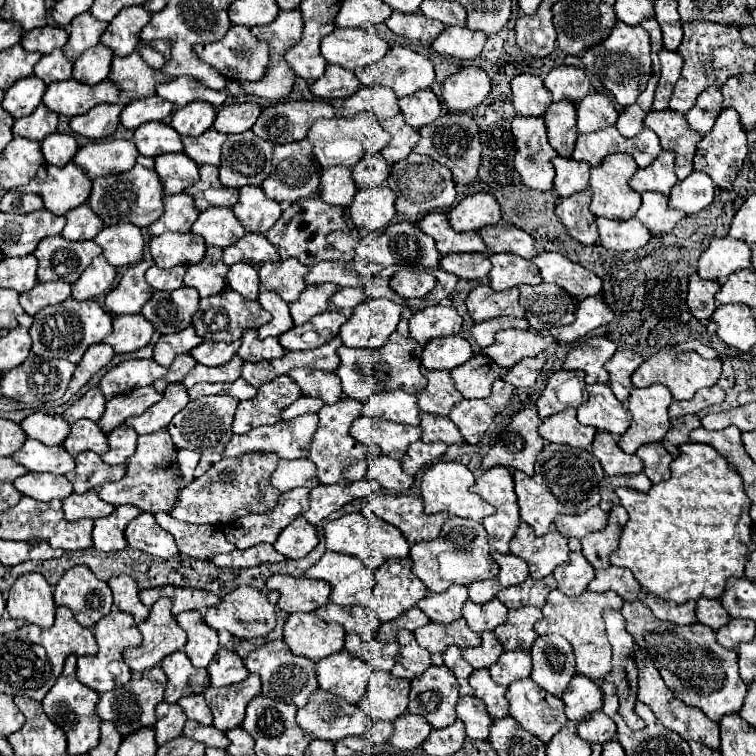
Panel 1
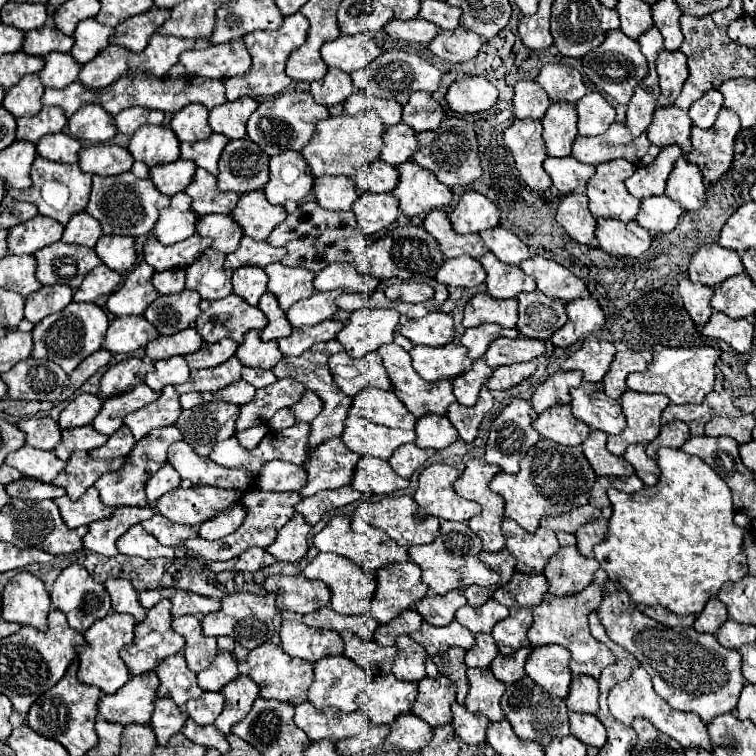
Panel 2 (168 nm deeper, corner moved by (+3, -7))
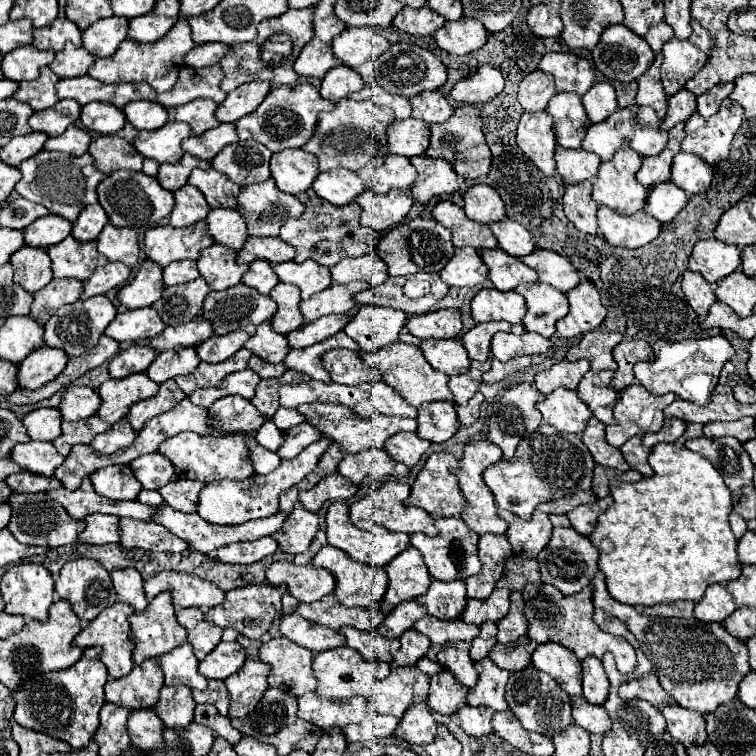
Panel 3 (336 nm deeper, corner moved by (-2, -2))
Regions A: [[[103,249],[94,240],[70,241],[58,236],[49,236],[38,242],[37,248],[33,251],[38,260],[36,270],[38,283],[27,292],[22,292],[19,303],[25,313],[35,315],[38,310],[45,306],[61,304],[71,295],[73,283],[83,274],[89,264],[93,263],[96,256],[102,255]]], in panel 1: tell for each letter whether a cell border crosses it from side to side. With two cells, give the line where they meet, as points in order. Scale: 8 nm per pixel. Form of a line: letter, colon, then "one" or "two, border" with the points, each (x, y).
A: two, border (38, 282), (60, 279), (72, 284)

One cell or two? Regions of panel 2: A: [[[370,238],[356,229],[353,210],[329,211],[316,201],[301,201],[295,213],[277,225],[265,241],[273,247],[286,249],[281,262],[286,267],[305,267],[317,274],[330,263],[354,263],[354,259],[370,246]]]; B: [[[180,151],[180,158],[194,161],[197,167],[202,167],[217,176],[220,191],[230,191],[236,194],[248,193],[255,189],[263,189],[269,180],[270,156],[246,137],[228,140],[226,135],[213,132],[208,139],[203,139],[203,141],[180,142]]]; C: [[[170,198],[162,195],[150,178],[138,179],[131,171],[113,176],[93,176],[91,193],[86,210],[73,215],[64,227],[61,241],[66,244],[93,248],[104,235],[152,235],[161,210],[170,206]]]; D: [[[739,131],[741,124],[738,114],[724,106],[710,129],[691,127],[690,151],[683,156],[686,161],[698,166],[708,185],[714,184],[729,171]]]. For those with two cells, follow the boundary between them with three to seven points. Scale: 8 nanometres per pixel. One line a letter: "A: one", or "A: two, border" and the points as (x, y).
A: one
B: two, border (228, 140), (219, 154), (217, 175)
C: two, border (84, 210), (99, 222), (102, 233)
D: one

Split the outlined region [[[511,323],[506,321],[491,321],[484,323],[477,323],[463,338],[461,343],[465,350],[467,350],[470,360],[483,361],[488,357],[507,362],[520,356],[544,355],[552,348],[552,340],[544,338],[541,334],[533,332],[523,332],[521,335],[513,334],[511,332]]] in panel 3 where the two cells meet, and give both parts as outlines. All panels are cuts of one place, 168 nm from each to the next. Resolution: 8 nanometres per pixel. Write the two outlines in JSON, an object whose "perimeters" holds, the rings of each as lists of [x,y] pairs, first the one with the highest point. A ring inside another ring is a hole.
{"perimeters":[[[[491,321],[477,323],[463,338],[461,343],[467,350],[470,360],[487,360],[490,355],[490,345],[493,335],[497,332],[511,332],[511,323],[506,321]]],[[[497,332],[493,335],[490,345],[491,358],[507,362],[508,360],[515,359],[520,356],[544,355],[552,348],[552,340],[544,338],[541,334],[533,332],[523,332],[521,335],[513,334],[513,332]]]]}

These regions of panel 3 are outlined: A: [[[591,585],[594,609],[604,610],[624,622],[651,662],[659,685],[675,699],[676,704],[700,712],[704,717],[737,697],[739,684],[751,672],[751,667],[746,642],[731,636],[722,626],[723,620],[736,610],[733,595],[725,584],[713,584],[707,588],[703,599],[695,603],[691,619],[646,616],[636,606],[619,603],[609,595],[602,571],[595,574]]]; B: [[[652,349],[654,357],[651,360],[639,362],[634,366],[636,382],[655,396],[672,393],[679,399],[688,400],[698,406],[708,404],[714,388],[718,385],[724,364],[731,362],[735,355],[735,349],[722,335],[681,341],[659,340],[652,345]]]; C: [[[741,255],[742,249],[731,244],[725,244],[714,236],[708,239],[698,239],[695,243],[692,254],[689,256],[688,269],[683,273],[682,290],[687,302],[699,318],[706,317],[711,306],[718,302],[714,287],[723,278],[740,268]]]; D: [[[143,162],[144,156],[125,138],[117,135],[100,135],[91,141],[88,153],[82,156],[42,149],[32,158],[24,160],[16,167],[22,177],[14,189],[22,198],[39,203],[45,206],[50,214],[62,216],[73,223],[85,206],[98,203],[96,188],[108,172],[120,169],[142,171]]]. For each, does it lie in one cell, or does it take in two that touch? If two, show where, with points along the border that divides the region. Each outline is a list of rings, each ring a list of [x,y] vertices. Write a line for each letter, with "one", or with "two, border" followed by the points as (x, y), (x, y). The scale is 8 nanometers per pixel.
A: two, border (694, 617), (701, 621), (716, 621), (721, 624)
B: one
C: two, border (688, 269), (698, 272), (714, 286)
D: two, border (88, 152), (92, 157), (93, 164), (105, 175)

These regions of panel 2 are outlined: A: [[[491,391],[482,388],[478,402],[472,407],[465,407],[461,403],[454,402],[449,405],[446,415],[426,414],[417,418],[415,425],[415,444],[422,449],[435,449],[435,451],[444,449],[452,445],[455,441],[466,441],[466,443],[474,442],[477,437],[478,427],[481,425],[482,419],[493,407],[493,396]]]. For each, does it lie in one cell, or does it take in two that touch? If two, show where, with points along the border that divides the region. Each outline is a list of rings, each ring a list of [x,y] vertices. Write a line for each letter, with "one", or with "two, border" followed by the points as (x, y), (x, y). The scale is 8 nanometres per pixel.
A: two, border (445, 415), (455, 428), (460, 439)

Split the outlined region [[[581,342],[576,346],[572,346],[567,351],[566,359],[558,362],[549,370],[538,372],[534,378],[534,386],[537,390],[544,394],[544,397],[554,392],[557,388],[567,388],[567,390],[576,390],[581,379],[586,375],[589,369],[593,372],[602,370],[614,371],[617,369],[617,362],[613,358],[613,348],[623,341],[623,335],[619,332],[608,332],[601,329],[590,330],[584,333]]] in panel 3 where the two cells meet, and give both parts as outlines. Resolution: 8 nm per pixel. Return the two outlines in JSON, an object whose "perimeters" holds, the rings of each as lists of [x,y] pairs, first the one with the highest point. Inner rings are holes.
{"perimeters":[[[[596,329],[584,333],[582,338],[576,346],[569,348],[566,360],[576,362],[585,359],[590,363],[590,370],[593,372],[614,371],[618,368],[613,358],[613,348],[623,341],[622,334]]],[[[564,359],[549,368],[549,370],[538,372],[534,378],[534,386],[541,394],[544,394],[544,397],[557,388],[576,390],[579,382],[589,369],[590,363],[585,359],[576,362]]]]}

